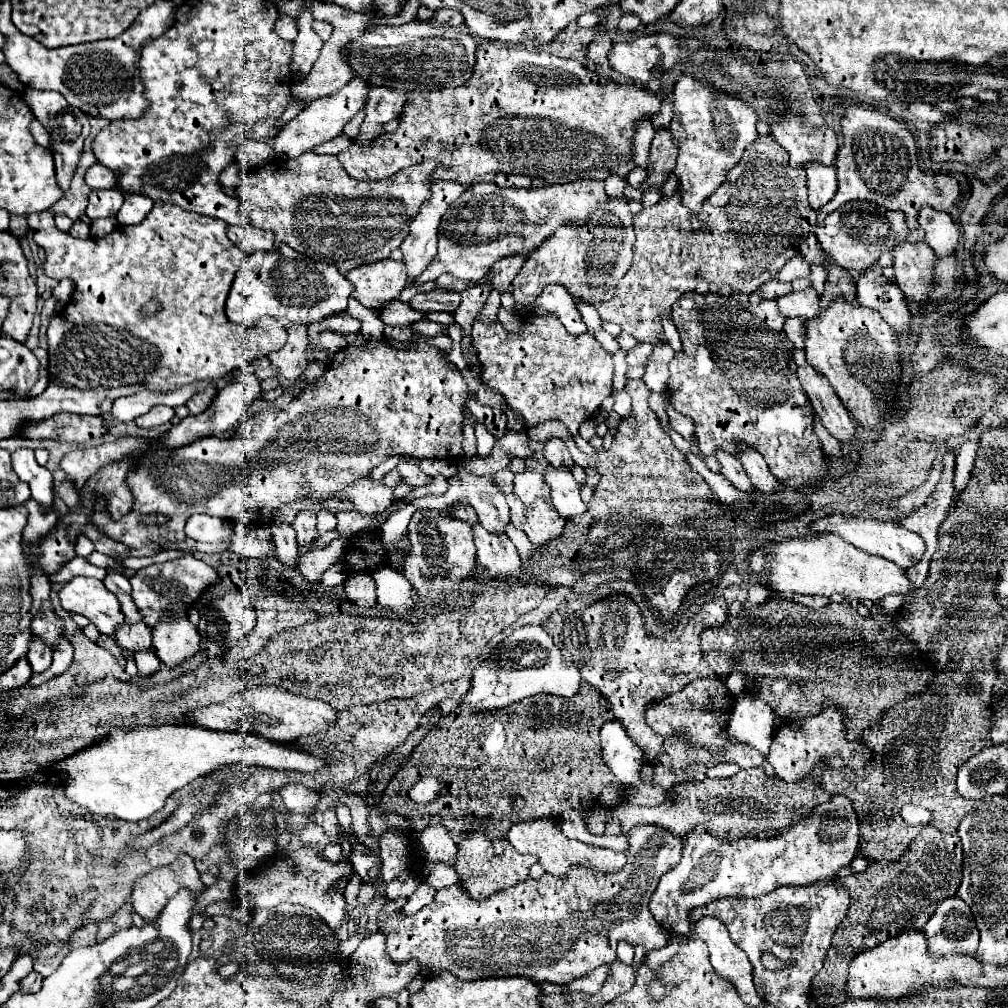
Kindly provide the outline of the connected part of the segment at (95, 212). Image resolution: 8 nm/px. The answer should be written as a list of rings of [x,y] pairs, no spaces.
[[[97,189],[89,195],[87,205],[87,217],[99,219],[99,217],[115,217],[123,205],[125,197],[117,189]]]

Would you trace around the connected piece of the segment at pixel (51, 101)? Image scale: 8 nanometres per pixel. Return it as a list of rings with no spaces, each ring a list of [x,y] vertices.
[[[25,89],[23,91],[23,99],[29,103],[29,107],[33,109],[33,115],[37,117],[37,121],[43,123],[43,127],[49,131],[51,135],[51,147],[55,153],[55,173],[57,173],[57,185],[61,187],[61,191],[69,191],[77,161],[79,161],[79,153],[83,149],[83,141],[89,135],[89,119],[85,113],[81,113],[79,109],[71,107],[65,97],[61,97],[61,93],[55,91],[37,91],[37,89]]]

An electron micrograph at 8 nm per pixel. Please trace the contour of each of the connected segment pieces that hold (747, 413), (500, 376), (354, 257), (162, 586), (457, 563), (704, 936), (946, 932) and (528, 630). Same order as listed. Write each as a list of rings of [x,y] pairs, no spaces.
[[[689,291],[679,297],[671,313],[679,327],[683,347],[669,361],[669,399],[679,413],[695,421],[699,451],[713,455],[717,445],[733,451],[737,441],[745,441],[765,457],[771,473],[793,489],[827,477],[821,443],[813,431],[813,407],[797,379],[797,365],[793,361],[795,345],[787,341],[783,331],[785,315],[777,309],[775,301],[763,299],[761,313],[749,313],[749,309],[731,307],[731,301],[705,301],[701,293]]]
[[[525,315],[521,319],[521,327],[515,333],[507,333],[501,321],[491,325],[483,321],[475,321],[473,325],[473,343],[477,349],[477,357],[481,363],[481,381],[501,393],[505,403],[519,411],[525,417],[527,427],[535,427],[543,421],[557,419],[569,427],[571,435],[579,433],[579,425],[591,419],[601,407],[603,399],[611,395],[613,383],[613,361],[611,353],[601,347],[597,339],[583,339],[567,333],[561,321],[555,315]]]
[[[309,151],[293,161],[277,159],[259,169],[247,171],[237,187],[237,197],[247,211],[251,225],[271,231],[275,241],[287,243],[311,259],[337,265],[341,273],[347,273],[359,265],[387,259],[389,253],[403,243],[409,233],[409,221],[429,199],[429,179],[435,167],[437,161],[423,161],[409,169],[401,169],[401,173],[395,173],[393,177],[371,183],[349,177],[337,161],[337,155],[315,155]]]
[[[185,555],[185,557],[179,557],[179,559],[173,559],[173,561],[167,561],[167,563],[155,563],[155,565],[149,565],[143,569],[143,573],[137,573],[129,579],[133,591],[131,591],[131,597],[133,597],[133,603],[137,605],[139,613],[143,615],[143,621],[153,627],[161,613],[159,611],[175,611],[175,615],[181,615],[181,613],[187,613],[189,605],[193,605],[193,601],[199,599],[201,591],[207,587],[207,585],[213,585],[217,581],[217,571],[211,569],[209,565],[205,565],[203,561],[195,559],[193,555]]]
[[[431,509],[431,515],[423,515],[421,521],[409,523],[409,557],[405,557],[405,577],[409,581],[461,581],[473,573],[475,567],[475,545],[471,525],[467,521],[445,517],[441,511]]]
[[[707,915],[701,917],[697,921],[695,939],[701,939],[709,945],[713,969],[723,979],[731,981],[731,985],[737,989],[739,997],[747,1005],[759,1007],[763,1003],[763,999],[757,995],[755,987],[753,987],[751,963],[749,963],[747,955],[729,937],[729,931],[725,929],[723,921],[717,917],[707,917]]]
[[[961,897],[941,901],[933,917],[923,927],[929,955],[945,957],[949,953],[975,955],[979,945],[979,931],[973,913]]]
[[[525,625],[515,629],[507,639],[493,647],[491,655],[473,669],[471,689],[463,697],[463,703],[469,703],[479,711],[487,711],[507,707],[537,693],[573,697],[579,689],[579,683],[579,667],[559,657],[559,649],[547,631],[541,625]]]

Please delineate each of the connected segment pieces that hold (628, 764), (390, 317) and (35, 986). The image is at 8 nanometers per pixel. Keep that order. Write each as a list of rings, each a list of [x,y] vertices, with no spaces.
[[[617,719],[601,727],[601,757],[611,771],[629,771],[629,777],[641,773],[641,749],[627,737]]]
[[[389,301],[385,309],[377,309],[377,317],[385,323],[385,327],[405,327],[413,321],[425,319],[425,313],[419,313],[409,307],[409,303],[403,301]]]
[[[31,971],[29,975],[25,975],[21,981],[19,981],[19,991],[23,993],[35,993],[41,989],[41,983],[43,983],[43,977],[37,973],[37,971]]]

